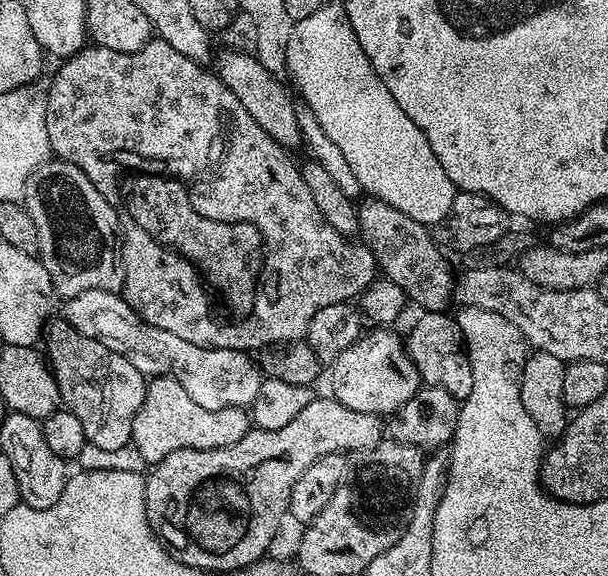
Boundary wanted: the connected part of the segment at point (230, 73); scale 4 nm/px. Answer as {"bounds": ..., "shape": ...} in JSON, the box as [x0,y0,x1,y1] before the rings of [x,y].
{"bounds":[217,49,303,152],"shape":[[[224,49],[222,53],[217,67],[219,79],[227,85],[229,92],[233,92],[233,96],[237,96],[237,100],[241,100],[241,104],[245,104],[245,112],[249,112],[249,116],[253,116],[253,120],[257,120],[257,124],[261,124],[261,128],[273,136],[277,145],[288,152],[294,151],[294,146],[302,143],[303,133],[297,124],[297,102],[288,83],[283,83],[265,63],[258,62],[255,54],[242,54],[229,49]]]}

